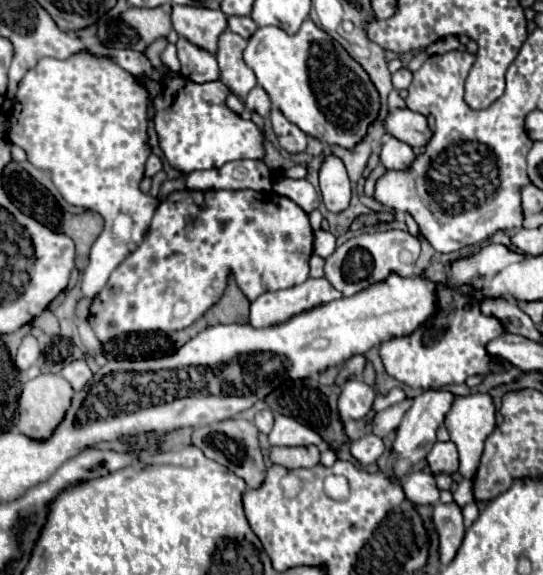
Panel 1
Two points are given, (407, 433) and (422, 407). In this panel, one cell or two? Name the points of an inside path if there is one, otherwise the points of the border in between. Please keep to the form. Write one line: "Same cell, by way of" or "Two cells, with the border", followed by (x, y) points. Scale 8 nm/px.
Same cell, by way of (414, 416)

